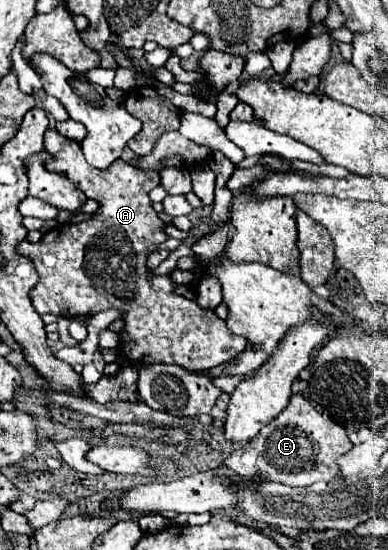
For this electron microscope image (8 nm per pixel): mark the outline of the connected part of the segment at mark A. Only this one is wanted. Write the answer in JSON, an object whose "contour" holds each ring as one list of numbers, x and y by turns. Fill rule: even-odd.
{"contour":[[57,130,45,132,45,150,53,154,53,162,47,164,47,168,55,172,65,172,75,186,87,196,99,202,99,208,93,212,91,220,77,222,73,226,61,226,56,230,50,230,43,235,38,242,21,240,17,244,17,254,29,258,39,272,39,282,31,292,33,306,39,314,55,314,63,318,77,318,77,316,93,316,103,310,119,310,125,320,123,334,119,340,121,354,135,362,135,366,147,366,147,364,177,364,189,372,215,368,235,356,239,356,247,348,247,340,229,332,225,320,221,320,213,310,201,308,195,300,187,300,175,292,175,282,171,276,155,276,147,268,147,256,159,248,161,242,165,242,169,236,165,234,165,222,157,216,157,212,151,206,149,192,159,184,161,176,157,170,137,170,135,166,115,160,109,168,97,170,91,168,81,152,79,142,69,140,61,136]]}

